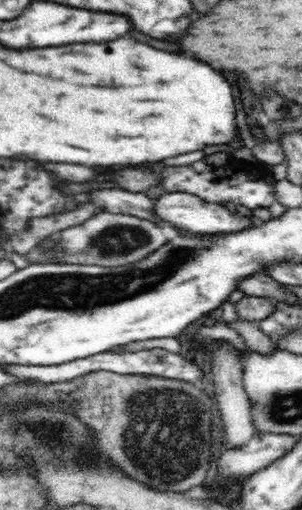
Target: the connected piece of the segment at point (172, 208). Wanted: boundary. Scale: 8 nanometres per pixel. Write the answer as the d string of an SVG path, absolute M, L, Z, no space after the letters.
M188 192L164 194L162 198L156 200L154 213L156 213L158 221L168 221L168 223L176 225L178 229L188 230L193 234L232 234L232 232L240 232L240 230L252 227L252 217L248 219L240 213L232 214L225 205L204 202L198 196L188 194Z

